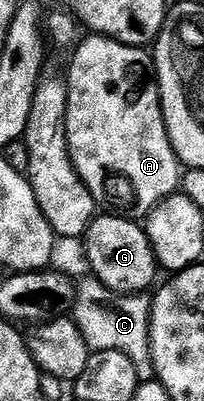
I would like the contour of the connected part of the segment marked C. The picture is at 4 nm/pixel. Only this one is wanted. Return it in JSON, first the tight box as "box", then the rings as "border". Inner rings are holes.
{"box":[72,277,154,382],"border":[[[87,277],[77,293],[72,318],[80,328],[90,352],[103,350],[119,350],[135,363],[140,382],[150,382],[154,378],[152,342],[149,339],[152,306],[150,300],[143,295],[121,295],[113,299],[113,295],[96,278]]]}

